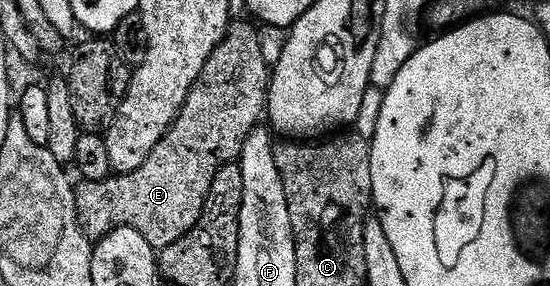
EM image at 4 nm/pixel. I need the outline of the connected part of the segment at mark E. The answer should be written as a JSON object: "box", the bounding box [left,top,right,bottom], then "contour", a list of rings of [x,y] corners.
{"box":[75,20,273,251],"contour":[[[232,20],[226,39],[209,55],[209,63],[205,63],[197,83],[193,83],[174,125],[137,171],[112,175],[105,181],[83,181],[81,187],[75,189],[75,210],[86,237],[98,239],[115,229],[129,227],[141,231],[155,250],[162,251],[195,228],[203,214],[209,187],[213,187],[213,179],[217,179],[217,171],[240,160],[243,144],[267,112],[273,69],[261,55],[260,30],[247,21]]]}

